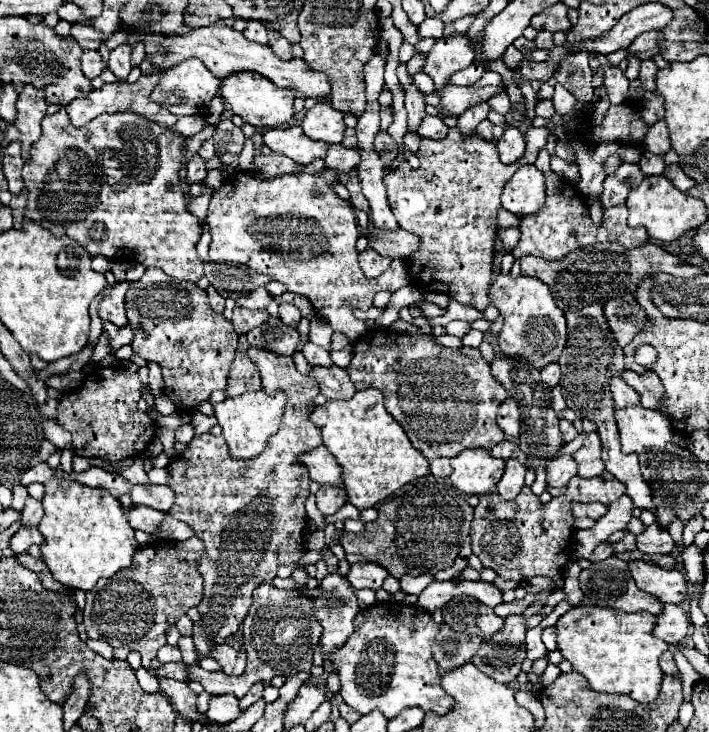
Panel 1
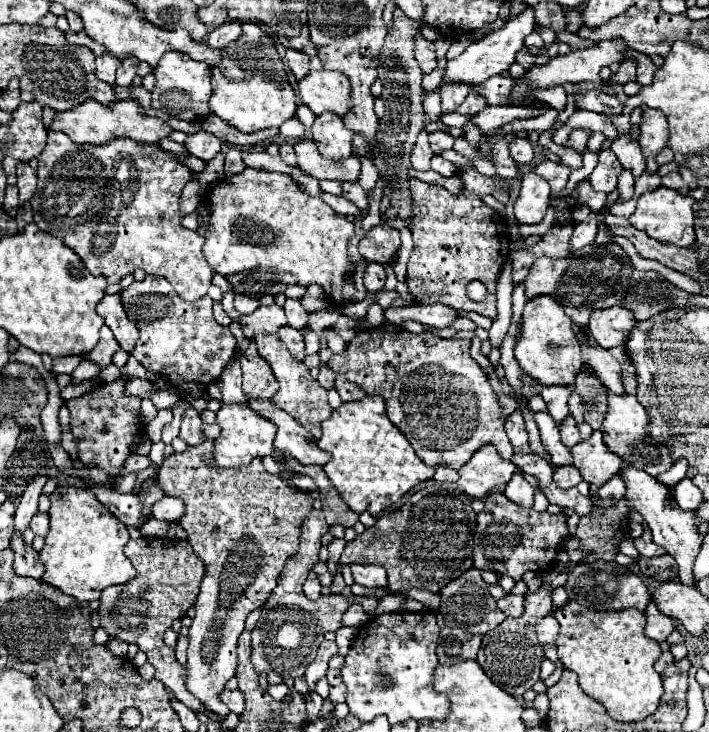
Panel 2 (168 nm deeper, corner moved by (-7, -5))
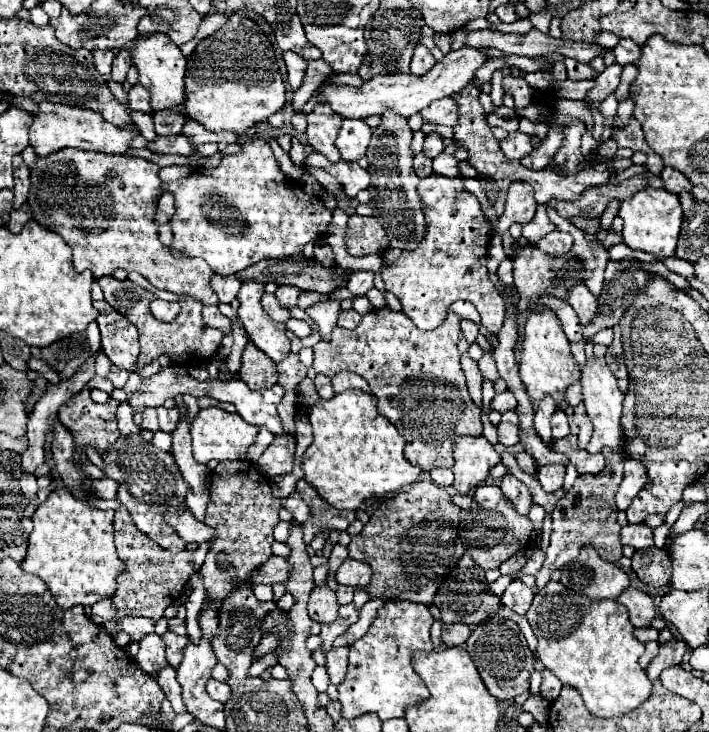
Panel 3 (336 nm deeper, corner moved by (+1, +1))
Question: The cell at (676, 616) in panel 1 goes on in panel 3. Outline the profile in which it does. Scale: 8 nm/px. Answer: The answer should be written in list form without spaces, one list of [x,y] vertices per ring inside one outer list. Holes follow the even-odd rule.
[[[628,587],[628,589],[624,589],[624,593],[620,593],[620,597],[616,601],[628,609],[630,623],[634,627],[650,625],[650,621],[654,617],[654,603],[646,593],[642,593],[634,587]]]

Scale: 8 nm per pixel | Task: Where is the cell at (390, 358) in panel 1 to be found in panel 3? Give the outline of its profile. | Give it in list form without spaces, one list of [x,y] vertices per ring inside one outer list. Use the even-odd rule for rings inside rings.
[[[390,307],[372,309],[370,313],[362,315],[356,329],[348,331],[342,327],[336,327],[332,331],[330,343],[318,341],[314,345],[314,371],[334,377],[334,373],[340,371],[352,371],[364,377],[372,389],[372,395],[378,399],[378,413],[386,417],[398,433],[406,439],[404,457],[418,465],[422,471],[430,471],[434,467],[452,467],[452,441],[460,435],[482,435],[482,421],[480,421],[480,409],[474,405],[474,401],[468,395],[464,371],[460,367],[460,317],[456,313],[450,313],[446,321],[432,329],[432,331],[420,331],[404,311],[392,311]]]

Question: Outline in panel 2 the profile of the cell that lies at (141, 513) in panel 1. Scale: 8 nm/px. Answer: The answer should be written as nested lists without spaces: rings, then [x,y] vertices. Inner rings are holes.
[[[92,485],[92,491],[100,499],[100,503],[104,503],[124,525],[140,529],[148,521],[148,517],[144,515],[144,507],[140,507],[138,495],[134,495],[134,493],[122,495],[118,491],[112,491],[110,487],[102,487],[102,485]]]

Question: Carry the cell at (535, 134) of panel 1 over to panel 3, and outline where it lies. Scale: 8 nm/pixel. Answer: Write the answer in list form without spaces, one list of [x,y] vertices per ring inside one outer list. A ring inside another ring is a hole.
[[[433,173],[420,179],[418,193],[424,203],[428,233],[416,251],[402,253],[392,265],[382,267],[386,291],[394,293],[404,313],[418,329],[436,329],[446,319],[448,307],[462,299],[470,301],[482,315],[482,325],[490,333],[498,333],[504,325],[504,299],[496,293],[488,279],[488,247],[492,239],[492,225],[482,215],[480,203],[474,195],[453,197],[463,184],[459,177],[445,177]]]

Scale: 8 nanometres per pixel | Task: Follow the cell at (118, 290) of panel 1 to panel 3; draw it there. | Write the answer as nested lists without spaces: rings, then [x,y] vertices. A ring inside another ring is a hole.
[[[94,301],[94,309],[100,311],[96,321],[102,333],[102,351],[116,367],[132,369],[140,355],[136,327],[116,313],[116,309],[112,309],[106,301]]]

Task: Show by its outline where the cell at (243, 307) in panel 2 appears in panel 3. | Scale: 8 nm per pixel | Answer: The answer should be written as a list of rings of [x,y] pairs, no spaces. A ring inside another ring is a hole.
[[[214,275],[212,281],[210,281],[210,285],[216,291],[220,303],[230,303],[238,295],[240,279],[238,277],[220,277],[220,275]]]

